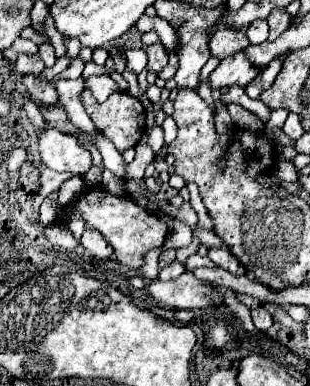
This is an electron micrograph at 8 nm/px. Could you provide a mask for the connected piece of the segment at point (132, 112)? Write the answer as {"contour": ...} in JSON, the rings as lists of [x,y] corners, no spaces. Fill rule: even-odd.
{"contour":[[[83,90],[81,100],[85,104],[85,112],[91,116],[95,126],[115,144],[119,152],[133,148],[143,136],[145,108],[135,96],[117,90],[103,104],[97,104],[89,90]],[[135,130],[141,134],[135,136]]]}

